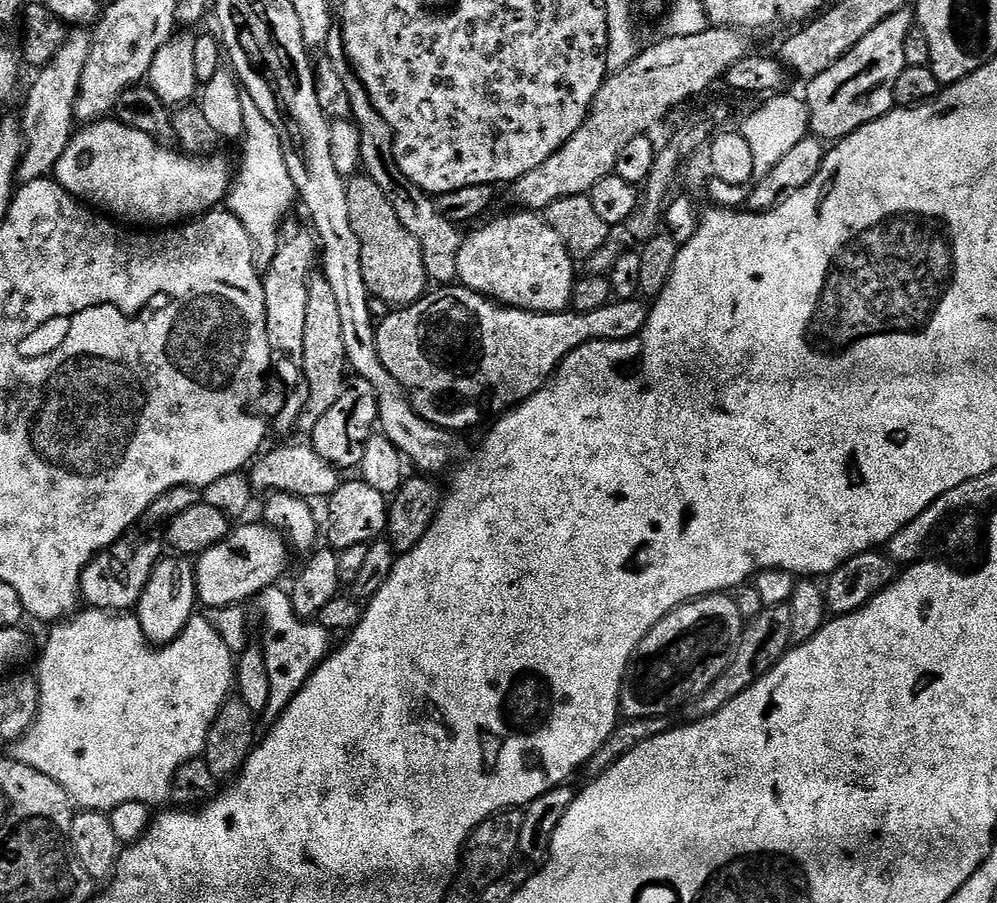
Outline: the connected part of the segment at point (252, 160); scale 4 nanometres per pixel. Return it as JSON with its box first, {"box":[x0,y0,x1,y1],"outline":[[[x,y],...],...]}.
{"box":[226,94,298,270],"outline":[[[244,94],[241,100],[245,116],[242,137],[244,157],[240,160],[240,168],[238,164],[232,187],[228,189],[226,208],[240,219],[242,226],[246,226],[246,234],[250,234],[252,239],[256,267],[266,270],[274,262],[274,254],[280,245],[282,225],[298,197],[294,178],[290,178],[290,170],[286,167],[286,154],[278,138],[278,130],[266,122],[262,110],[254,106],[254,98]]]}

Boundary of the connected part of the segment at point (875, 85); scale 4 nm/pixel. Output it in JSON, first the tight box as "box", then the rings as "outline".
{"box":[806,7,914,142],"outline":[[[911,7],[898,10],[898,14],[890,14],[890,18],[874,26],[874,30],[870,30],[870,34],[866,34],[854,50],[838,58],[830,70],[807,81],[806,103],[811,135],[825,142],[839,142],[892,111],[896,104],[892,88],[898,82],[898,74],[908,67],[906,34],[910,34],[913,27],[914,12]]]}

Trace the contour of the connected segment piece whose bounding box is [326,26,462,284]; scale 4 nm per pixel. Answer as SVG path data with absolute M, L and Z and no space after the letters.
M332 27L330 38L326 45L326 55L330 62L334 62L334 70L346 82L346 90L350 94L352 107L351 119L358 126L362 138L362 154L360 155L363 171L374 182L378 182L378 190L386 194L386 202L394 206L394 214L398 214L398 222L414 234L418 246L422 250L422 258L426 262L429 281L448 284L457 279L456 267L458 266L458 250L462 239L462 232L456 224L444 217L437 208L437 201L429 193L420 189L414 181L402 174L400 163L396 161L396 135L392 133L390 122L374 106L370 94L364 89L364 83L357 78L348 63L348 55L344 49L344 35L339 27Z

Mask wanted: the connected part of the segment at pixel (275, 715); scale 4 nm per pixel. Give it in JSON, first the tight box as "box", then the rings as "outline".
{"box":[258,586,333,721],"outline":[[[280,586],[268,588],[258,597],[260,612],[264,615],[264,651],[266,669],[270,676],[270,698],[263,715],[269,721],[279,720],[280,715],[290,706],[290,702],[302,690],[302,686],[318,670],[318,666],[327,660],[333,651],[333,633],[326,630],[319,622],[312,618],[299,616],[292,605],[292,597]]]}

